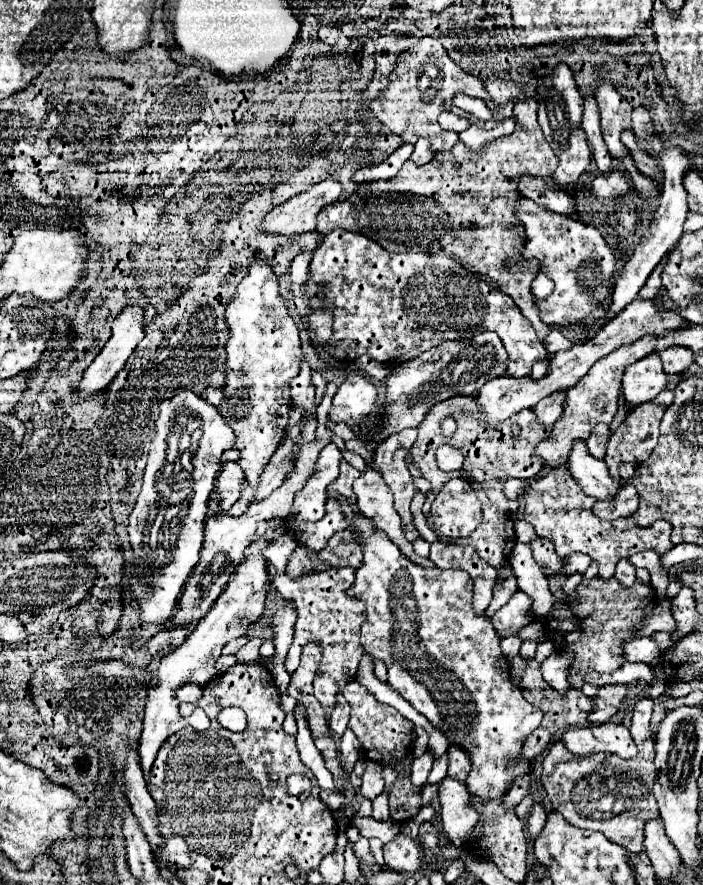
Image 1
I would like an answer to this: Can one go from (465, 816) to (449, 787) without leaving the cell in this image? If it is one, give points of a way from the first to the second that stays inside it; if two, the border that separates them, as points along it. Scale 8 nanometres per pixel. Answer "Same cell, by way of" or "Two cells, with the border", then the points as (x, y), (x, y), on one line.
Same cell, by way of (455, 802)

